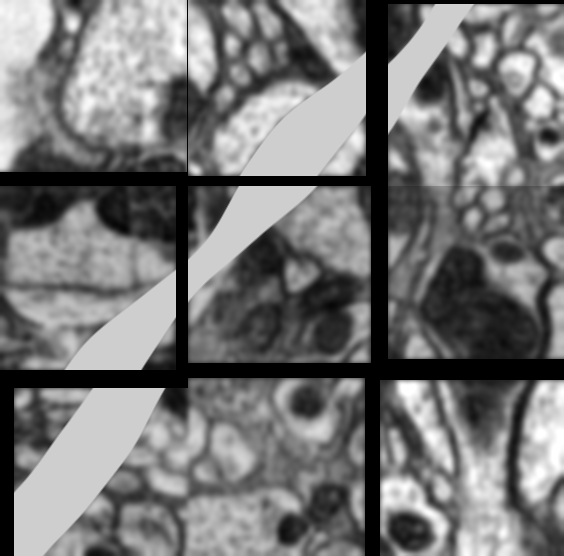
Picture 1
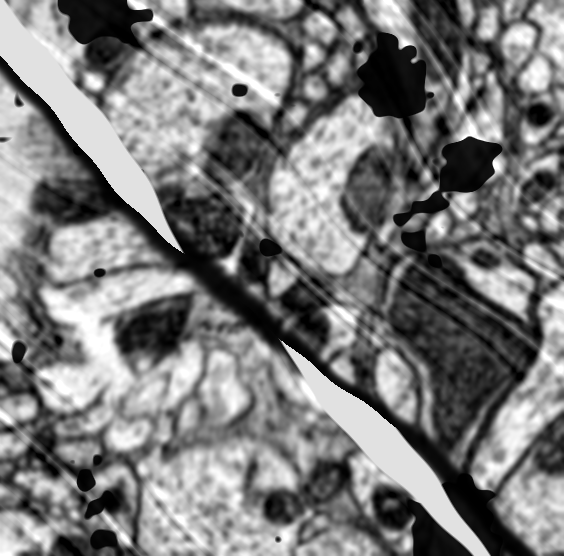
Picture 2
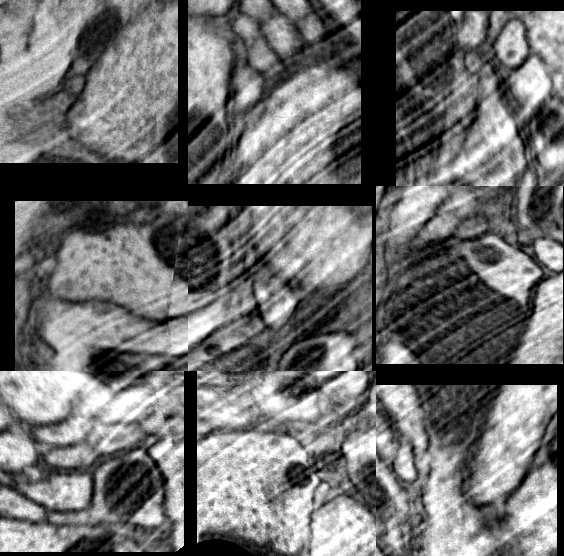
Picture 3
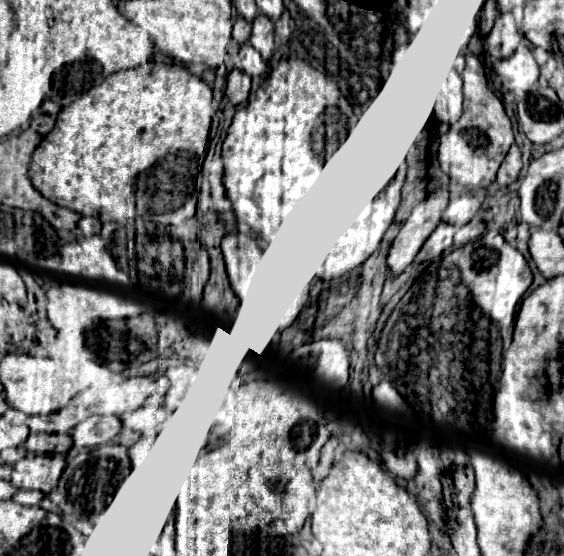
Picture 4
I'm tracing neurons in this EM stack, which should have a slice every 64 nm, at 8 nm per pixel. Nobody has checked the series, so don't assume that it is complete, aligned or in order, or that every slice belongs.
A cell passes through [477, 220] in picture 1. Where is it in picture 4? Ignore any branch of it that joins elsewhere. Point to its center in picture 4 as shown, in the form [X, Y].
[441, 240]

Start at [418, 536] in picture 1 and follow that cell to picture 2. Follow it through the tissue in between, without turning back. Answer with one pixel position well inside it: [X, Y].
[387, 487]

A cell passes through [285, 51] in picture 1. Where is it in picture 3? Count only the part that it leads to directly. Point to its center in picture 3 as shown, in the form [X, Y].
[313, 30]

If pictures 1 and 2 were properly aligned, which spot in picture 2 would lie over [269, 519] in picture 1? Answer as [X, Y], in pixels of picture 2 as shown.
[253, 489]

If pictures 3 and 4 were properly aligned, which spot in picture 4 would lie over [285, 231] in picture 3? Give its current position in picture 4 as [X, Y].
[254, 191]

